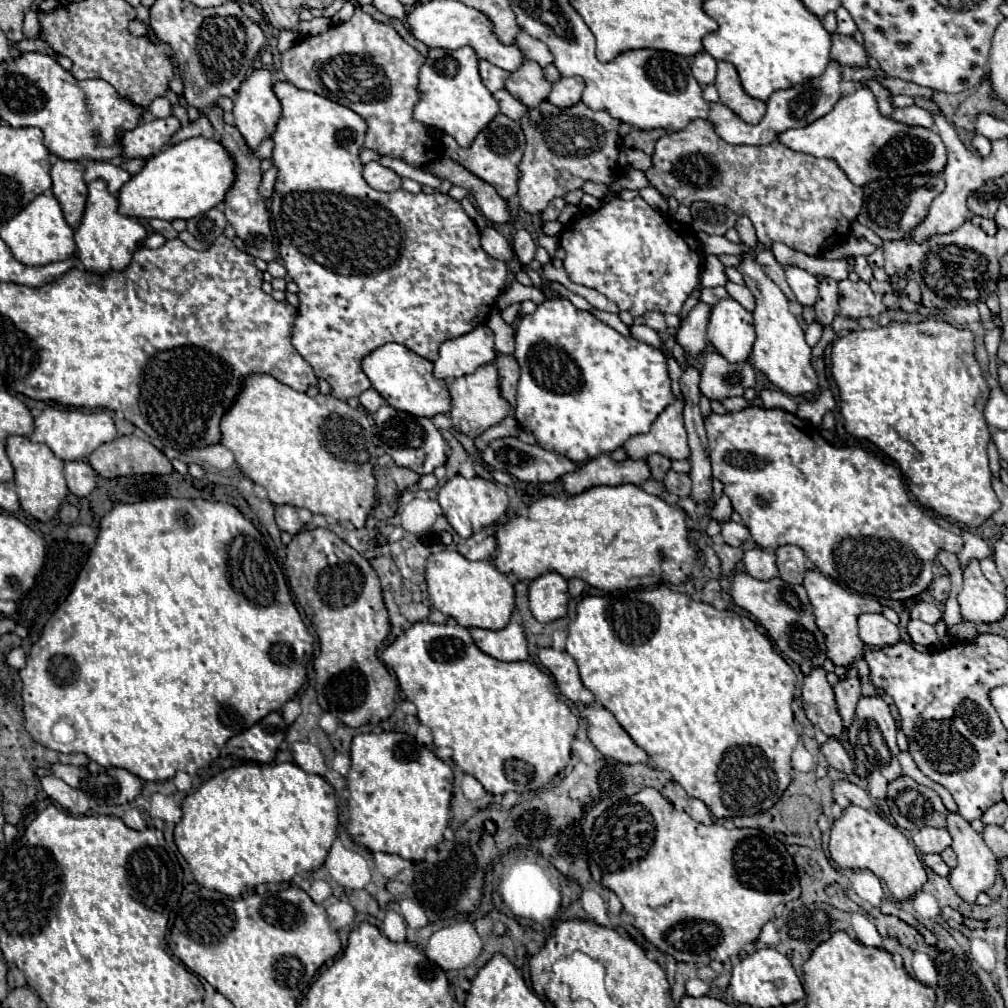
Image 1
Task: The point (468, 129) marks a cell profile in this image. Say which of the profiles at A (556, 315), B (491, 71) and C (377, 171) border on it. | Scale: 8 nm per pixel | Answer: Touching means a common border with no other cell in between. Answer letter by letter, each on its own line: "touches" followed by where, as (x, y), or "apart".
A: apart
B: touches (481, 78)
C: apart

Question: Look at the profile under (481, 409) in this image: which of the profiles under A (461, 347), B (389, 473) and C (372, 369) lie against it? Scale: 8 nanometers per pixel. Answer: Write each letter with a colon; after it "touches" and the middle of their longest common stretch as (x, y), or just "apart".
A: touches (471, 372)
B: apart
C: touches (450, 395)

